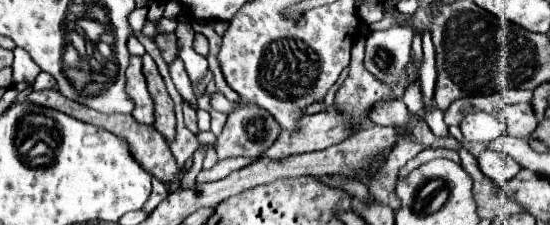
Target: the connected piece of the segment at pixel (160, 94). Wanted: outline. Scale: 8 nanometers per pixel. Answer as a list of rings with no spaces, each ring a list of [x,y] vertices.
[[[150,54],[142,56],[144,62],[144,78],[148,84],[148,92],[154,100],[154,128],[166,138],[172,140],[174,138],[174,128],[176,128],[176,118],[174,118],[174,102],[164,86],[164,80],[158,72],[156,62],[150,58]]]

